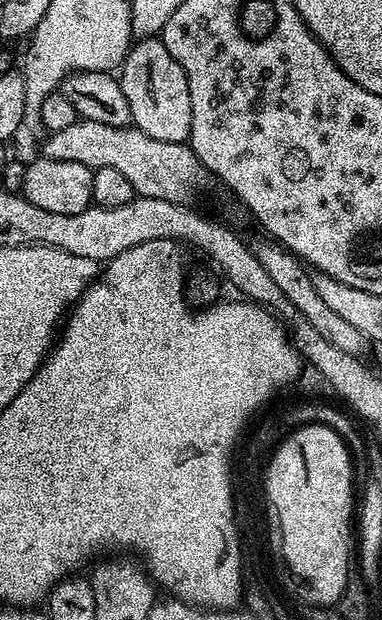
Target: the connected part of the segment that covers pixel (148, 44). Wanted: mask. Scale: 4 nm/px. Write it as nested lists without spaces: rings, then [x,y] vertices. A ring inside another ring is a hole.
[[[159,37],[142,38],[131,43],[131,49],[118,70],[118,81],[130,104],[131,125],[154,136],[154,140],[187,143],[192,137],[190,84],[186,72]]]

